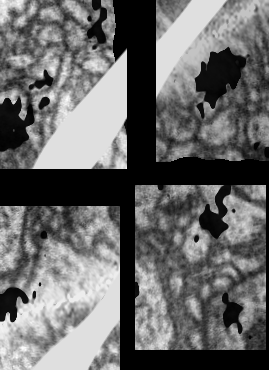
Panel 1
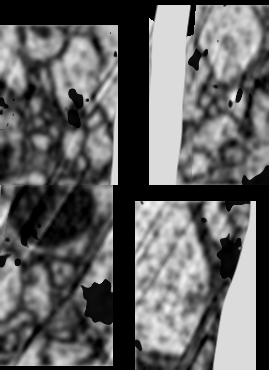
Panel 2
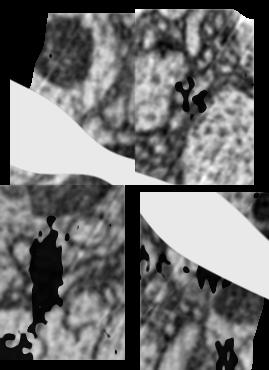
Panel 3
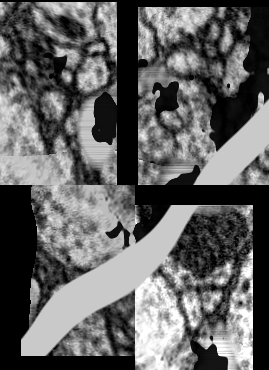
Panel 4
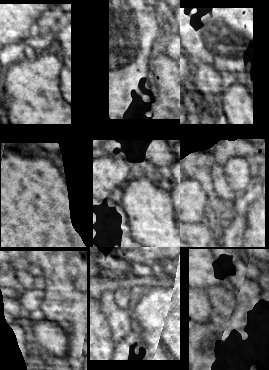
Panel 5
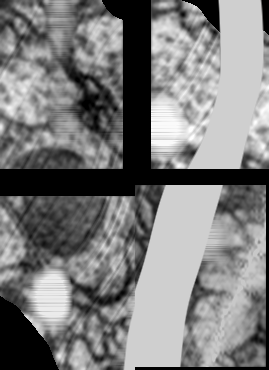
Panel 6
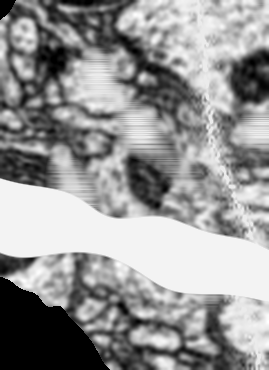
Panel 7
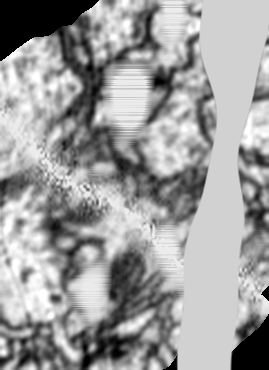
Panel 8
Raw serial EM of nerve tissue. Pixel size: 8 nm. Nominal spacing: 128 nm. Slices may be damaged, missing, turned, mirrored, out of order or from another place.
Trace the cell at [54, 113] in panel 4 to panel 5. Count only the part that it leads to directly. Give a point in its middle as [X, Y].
[206, 81]

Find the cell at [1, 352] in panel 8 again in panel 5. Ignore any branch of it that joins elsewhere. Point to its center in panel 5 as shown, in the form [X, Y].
[196, 234]

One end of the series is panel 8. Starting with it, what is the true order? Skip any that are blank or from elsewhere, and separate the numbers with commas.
8, 1, 6, 4, 2, 3, 7, 5

